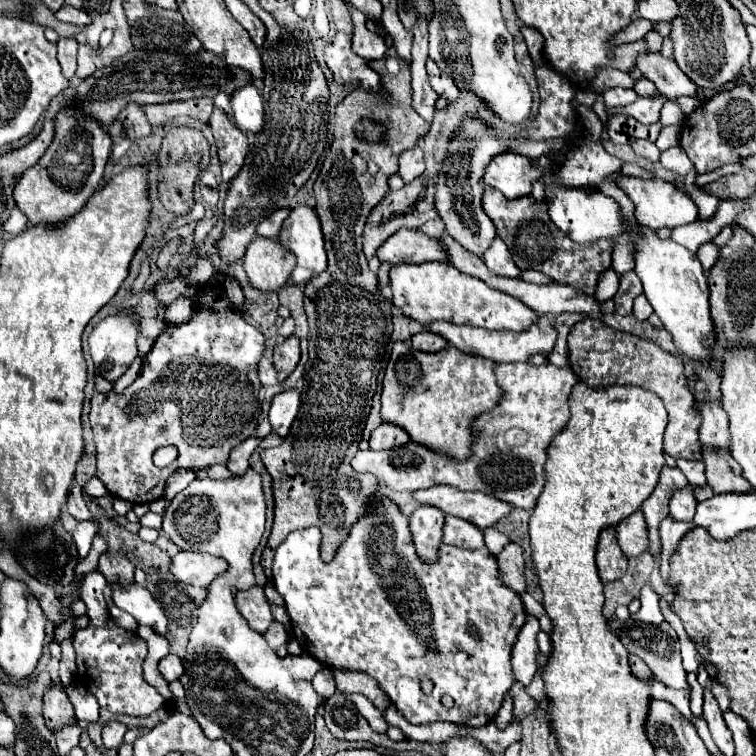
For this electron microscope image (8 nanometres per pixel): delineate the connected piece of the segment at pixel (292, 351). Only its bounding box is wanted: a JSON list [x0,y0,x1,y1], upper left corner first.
[275,335,301,381]

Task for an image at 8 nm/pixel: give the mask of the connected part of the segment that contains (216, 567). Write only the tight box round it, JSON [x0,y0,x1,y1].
[173,551,227,587]

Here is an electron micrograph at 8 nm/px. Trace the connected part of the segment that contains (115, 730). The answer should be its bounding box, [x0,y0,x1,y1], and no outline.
[103,721,127,749]

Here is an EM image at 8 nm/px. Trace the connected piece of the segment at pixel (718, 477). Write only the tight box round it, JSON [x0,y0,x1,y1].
[703,447,751,493]

